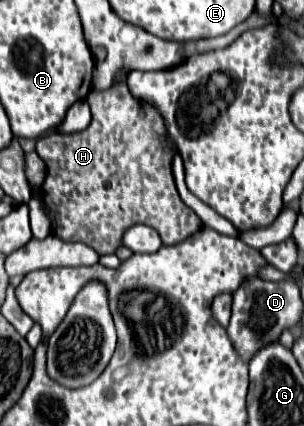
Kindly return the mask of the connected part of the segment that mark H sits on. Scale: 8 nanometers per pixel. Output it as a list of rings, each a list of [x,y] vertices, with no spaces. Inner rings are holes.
[[[118,84],[118,86],[108,88],[108,90],[92,90],[86,100],[88,100],[90,110],[92,110],[92,122],[90,122],[90,126],[88,126],[86,130],[74,132],[74,134],[50,132],[50,134],[42,136],[42,138],[36,142],[36,152],[38,152],[38,156],[46,162],[46,180],[44,180],[44,184],[42,184],[42,200],[44,200],[46,206],[50,208],[52,234],[54,234],[54,236],[60,236],[62,240],[70,240],[70,242],[84,242],[84,244],[92,246],[98,254],[116,254],[116,250],[122,246],[122,236],[124,236],[124,232],[126,232],[128,228],[136,226],[136,224],[146,224],[146,226],[152,226],[154,230],[158,230],[158,234],[162,236],[162,242],[164,242],[166,246],[180,244],[180,242],[184,242],[186,238],[190,238],[192,234],[196,234],[196,232],[202,228],[202,222],[198,220],[196,212],[190,210],[190,208],[182,202],[182,198],[180,198],[180,194],[178,194],[178,190],[176,190],[176,186],[174,186],[174,176],[172,176],[170,164],[172,164],[172,156],[174,156],[176,150],[174,150],[172,140],[166,136],[166,126],[164,126],[162,116],[160,116],[152,106],[146,106],[146,104],[138,102],[138,100],[130,94],[130,90],[128,90],[126,84]]]

